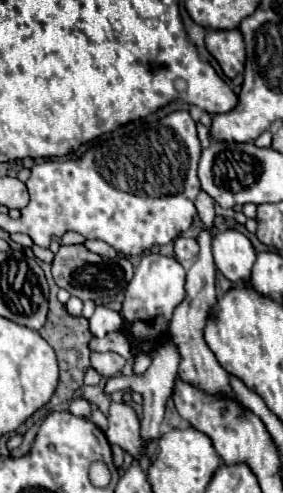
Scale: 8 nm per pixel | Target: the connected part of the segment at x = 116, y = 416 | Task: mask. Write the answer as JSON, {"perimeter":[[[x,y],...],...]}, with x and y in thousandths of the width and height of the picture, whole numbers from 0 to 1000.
{"perimeter":[[[389,817],[375,886],[389,899],[410,899],[452,915],[466,927],[509,919],[509,903],[495,895],[495,854],[481,834],[445,817]]]}

